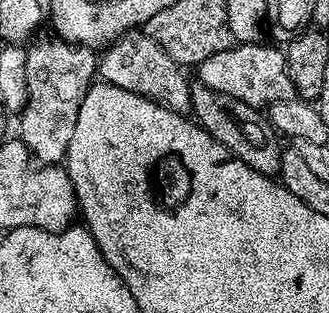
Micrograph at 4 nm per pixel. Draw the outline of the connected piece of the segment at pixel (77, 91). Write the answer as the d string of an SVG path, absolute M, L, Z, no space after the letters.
M56 36L40 38L30 41L25 50L27 104L21 109L19 115L19 121L21 121L19 138L38 163L57 164L64 159L67 144L71 144L71 136L75 133L75 120L79 120L79 104L83 104L83 96L87 96L90 86L95 81L98 55L90 47L79 46L76 42L67 42L64 38Z

